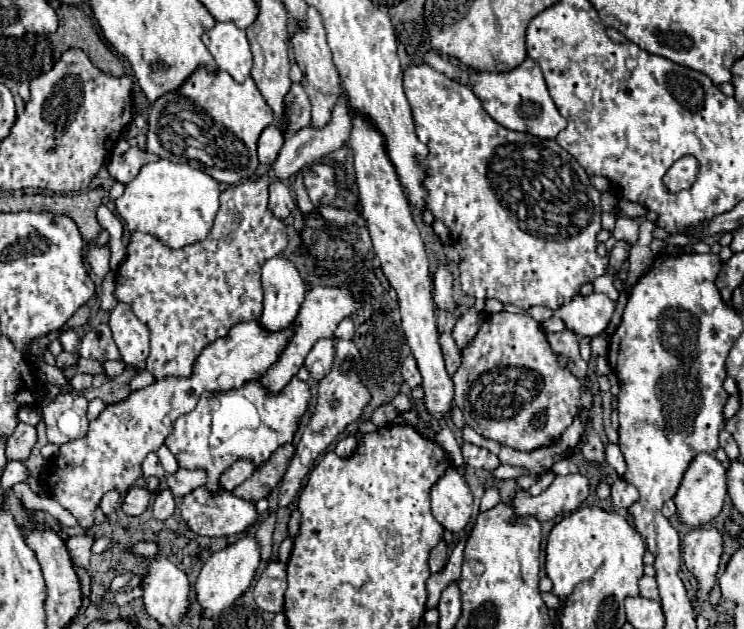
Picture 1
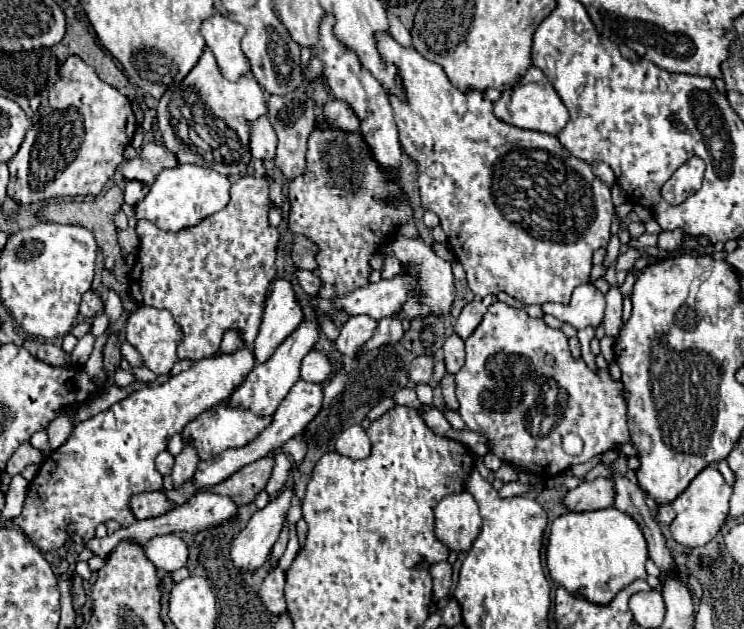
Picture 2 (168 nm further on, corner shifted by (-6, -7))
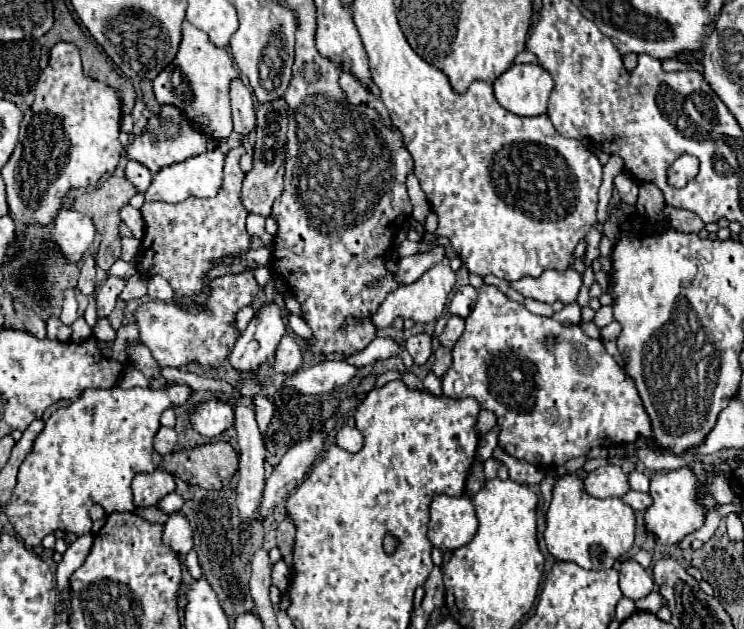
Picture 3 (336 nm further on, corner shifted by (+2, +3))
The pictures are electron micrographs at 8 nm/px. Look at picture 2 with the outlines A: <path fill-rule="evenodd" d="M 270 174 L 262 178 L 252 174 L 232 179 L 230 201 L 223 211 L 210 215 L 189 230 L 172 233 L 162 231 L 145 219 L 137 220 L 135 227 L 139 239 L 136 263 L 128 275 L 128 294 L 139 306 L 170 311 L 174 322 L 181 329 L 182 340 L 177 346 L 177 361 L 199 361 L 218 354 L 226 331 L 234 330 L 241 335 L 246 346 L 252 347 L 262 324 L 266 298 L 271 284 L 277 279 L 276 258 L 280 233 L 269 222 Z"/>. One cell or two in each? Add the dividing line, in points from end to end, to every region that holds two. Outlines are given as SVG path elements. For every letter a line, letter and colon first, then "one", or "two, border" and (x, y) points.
A: one

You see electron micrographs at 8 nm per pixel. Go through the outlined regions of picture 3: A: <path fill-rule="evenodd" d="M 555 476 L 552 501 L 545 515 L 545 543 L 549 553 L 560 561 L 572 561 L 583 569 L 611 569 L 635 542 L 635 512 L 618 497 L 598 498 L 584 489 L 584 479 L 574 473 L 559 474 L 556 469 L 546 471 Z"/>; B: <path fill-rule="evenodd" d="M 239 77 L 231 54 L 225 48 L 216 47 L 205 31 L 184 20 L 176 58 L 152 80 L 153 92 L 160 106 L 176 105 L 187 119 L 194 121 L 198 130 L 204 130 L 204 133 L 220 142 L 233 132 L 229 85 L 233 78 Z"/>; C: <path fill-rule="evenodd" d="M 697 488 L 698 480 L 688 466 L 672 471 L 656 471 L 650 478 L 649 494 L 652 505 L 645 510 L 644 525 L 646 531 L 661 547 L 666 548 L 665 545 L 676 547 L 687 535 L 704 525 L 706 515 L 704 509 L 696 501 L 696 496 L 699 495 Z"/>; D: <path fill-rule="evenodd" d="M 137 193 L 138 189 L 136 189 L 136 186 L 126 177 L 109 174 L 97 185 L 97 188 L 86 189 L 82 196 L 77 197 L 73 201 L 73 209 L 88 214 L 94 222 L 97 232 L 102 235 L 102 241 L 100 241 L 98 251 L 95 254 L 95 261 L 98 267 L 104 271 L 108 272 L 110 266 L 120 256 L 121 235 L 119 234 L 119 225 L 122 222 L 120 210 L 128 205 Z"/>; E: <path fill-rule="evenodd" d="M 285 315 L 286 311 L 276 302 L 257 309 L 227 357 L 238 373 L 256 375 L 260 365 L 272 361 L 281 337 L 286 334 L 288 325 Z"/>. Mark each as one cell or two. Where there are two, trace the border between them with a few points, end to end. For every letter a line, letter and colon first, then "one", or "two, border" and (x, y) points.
A: one
B: one
C: one
D: one
E: one

